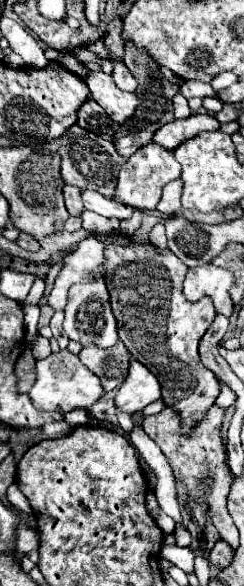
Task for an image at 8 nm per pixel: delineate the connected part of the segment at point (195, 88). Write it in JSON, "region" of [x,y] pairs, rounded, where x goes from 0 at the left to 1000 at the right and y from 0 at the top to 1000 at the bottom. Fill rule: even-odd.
{"region":[[[758,138],[742,145],[742,162],[783,169],[783,166],[816,166],[816,169],[840,169],[840,166],[889,166],[889,159],[873,155],[873,148],[857,142],[824,142],[824,138]]]}

